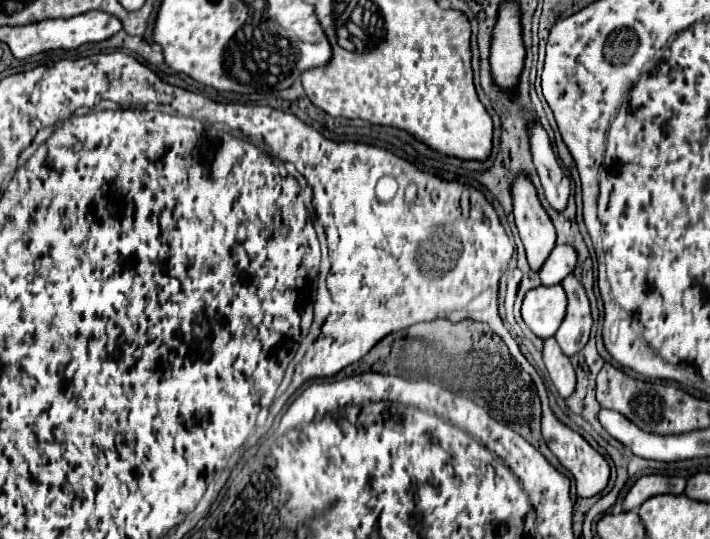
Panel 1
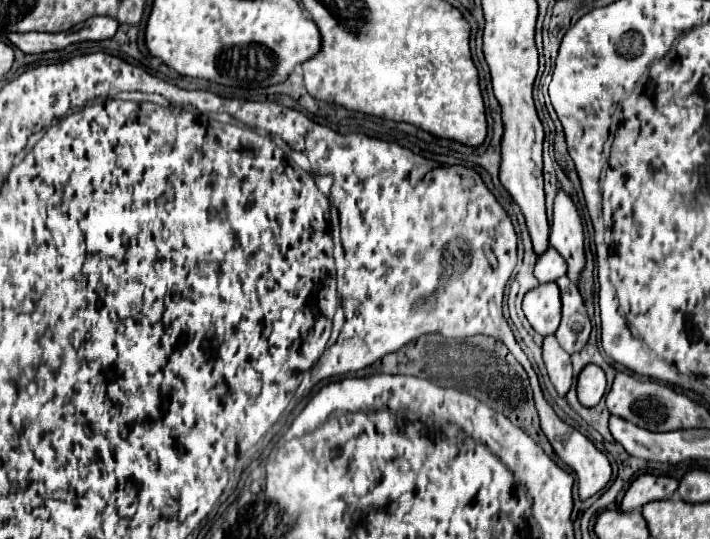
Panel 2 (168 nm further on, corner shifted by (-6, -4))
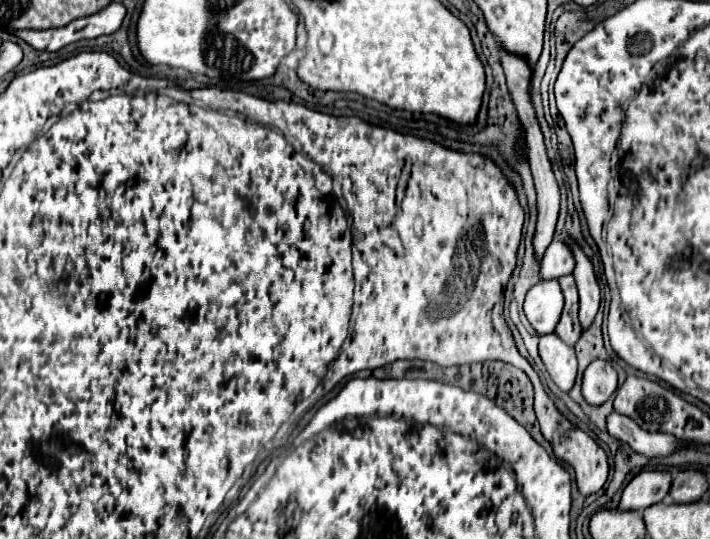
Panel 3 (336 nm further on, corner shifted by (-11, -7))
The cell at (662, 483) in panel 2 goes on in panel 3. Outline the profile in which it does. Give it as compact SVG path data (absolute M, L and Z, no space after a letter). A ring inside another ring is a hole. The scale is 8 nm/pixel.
M659 470L639 472L623 490L619 510L645 510L663 502L671 488L671 474Z

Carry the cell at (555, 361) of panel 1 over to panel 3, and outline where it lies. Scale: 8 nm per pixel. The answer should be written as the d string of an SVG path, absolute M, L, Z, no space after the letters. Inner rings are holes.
M545 334L539 340L539 356L551 376L551 380L563 390L569 392L577 376L577 358L575 350L559 340L555 334Z

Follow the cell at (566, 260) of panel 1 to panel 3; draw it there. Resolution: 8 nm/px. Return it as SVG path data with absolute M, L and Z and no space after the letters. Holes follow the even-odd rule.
M555 238L541 258L541 270L539 270L541 278L557 280L561 276L571 274L573 268L575 268L575 260L573 260L569 246L565 242L561 242L559 238Z

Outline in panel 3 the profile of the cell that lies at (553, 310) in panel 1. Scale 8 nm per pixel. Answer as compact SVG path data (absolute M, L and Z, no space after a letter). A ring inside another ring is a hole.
M557 280L537 282L525 296L525 316L539 336L551 334L559 324L563 310L563 294Z

